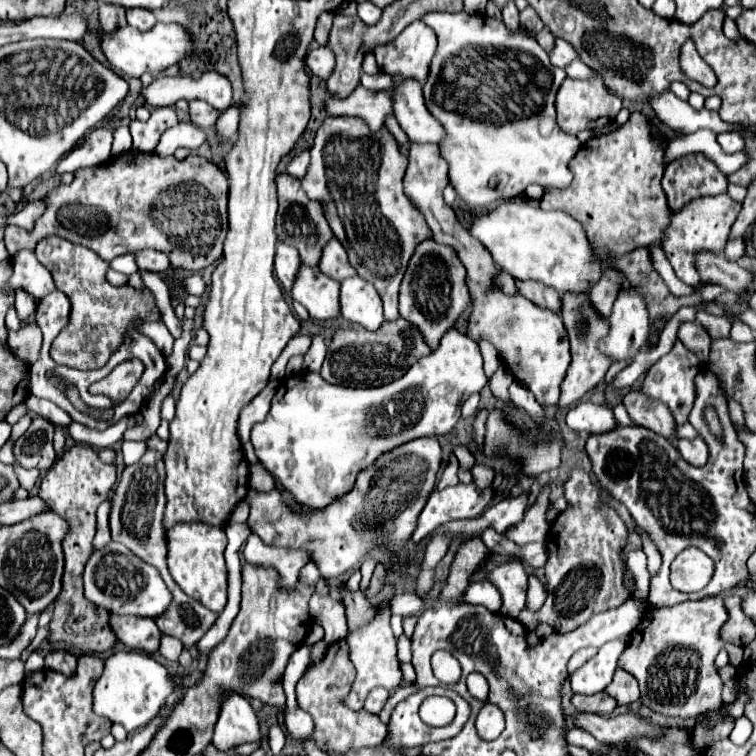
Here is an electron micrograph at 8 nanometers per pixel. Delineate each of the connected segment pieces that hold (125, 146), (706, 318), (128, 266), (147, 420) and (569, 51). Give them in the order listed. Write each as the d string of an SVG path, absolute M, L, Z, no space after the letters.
M120 126L115 130L112 145L112 157L117 157L118 155L129 151L132 145L132 137L129 131L129 126Z
M699 311L696 319L713 339L729 337L729 332L733 322L731 317L716 317L706 313L705 311Z
M133 253L114 258L110 263L110 267L128 276L139 270Z
M167 375L158 389L153 391L148 398L146 406L142 406L141 414L143 422L135 424L134 427L127 429L123 435L123 440L141 441L148 439L155 434L161 423L160 410L163 400L172 392L175 377Z
M556 39L556 47L550 51L550 61L554 67L568 67L574 59L578 57L578 53L574 51L574 47L570 47L570 43L566 43L564 39Z

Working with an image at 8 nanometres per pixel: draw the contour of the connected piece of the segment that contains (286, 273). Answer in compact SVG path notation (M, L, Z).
M278 240L274 271L276 271L276 277L286 293L290 293L292 290L292 281L294 281L294 275L298 273L298 267L300 267L298 251L294 251L294 247Z

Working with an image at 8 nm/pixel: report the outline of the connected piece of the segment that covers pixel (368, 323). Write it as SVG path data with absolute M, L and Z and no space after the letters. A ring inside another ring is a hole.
M360 277L340 281L340 313L344 319L374 331L382 325L382 301L372 283Z

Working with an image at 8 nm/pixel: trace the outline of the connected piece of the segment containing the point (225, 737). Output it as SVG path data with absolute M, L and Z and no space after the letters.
M224 693L212 743L220 751L226 752L234 748L234 745L242 745L258 739L260 739L258 719L250 703L242 695Z

